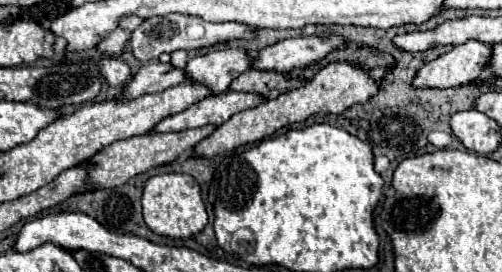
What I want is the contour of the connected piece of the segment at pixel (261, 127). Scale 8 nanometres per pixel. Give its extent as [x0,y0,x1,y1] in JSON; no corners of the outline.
[194,61,382,157]

